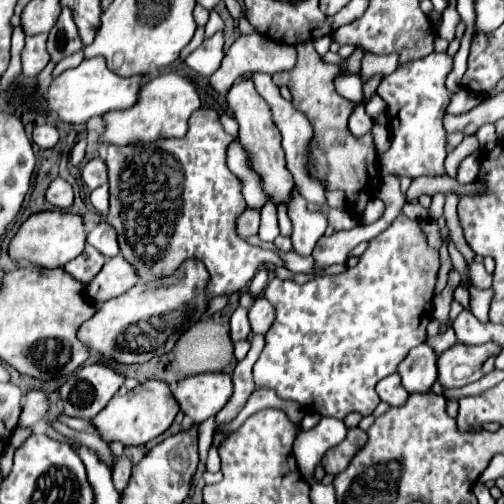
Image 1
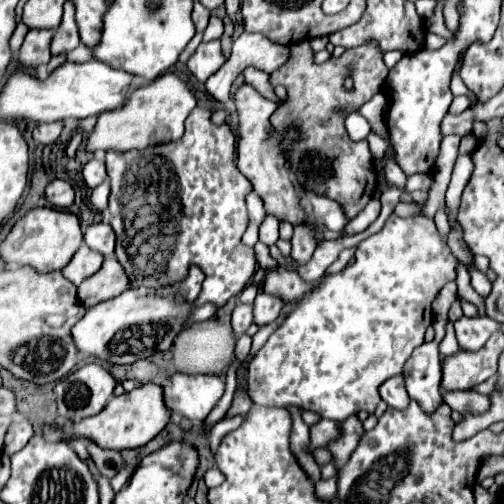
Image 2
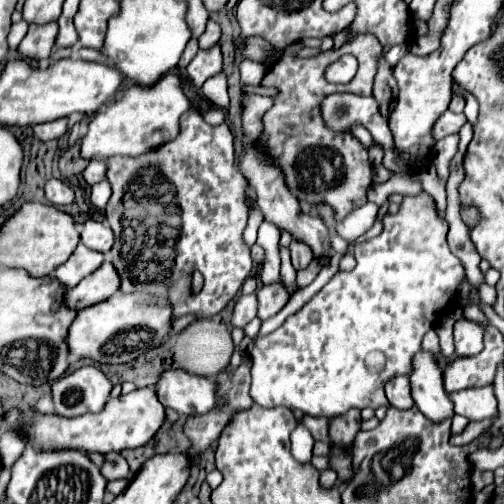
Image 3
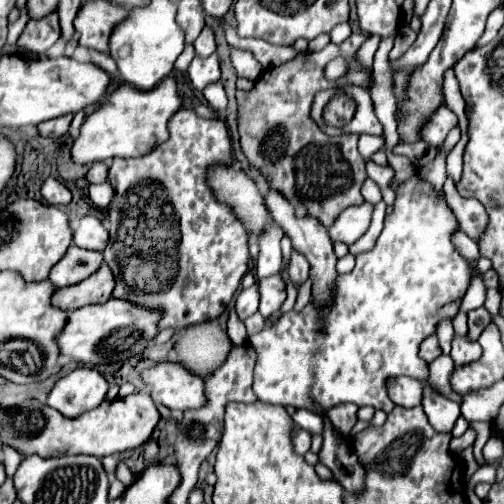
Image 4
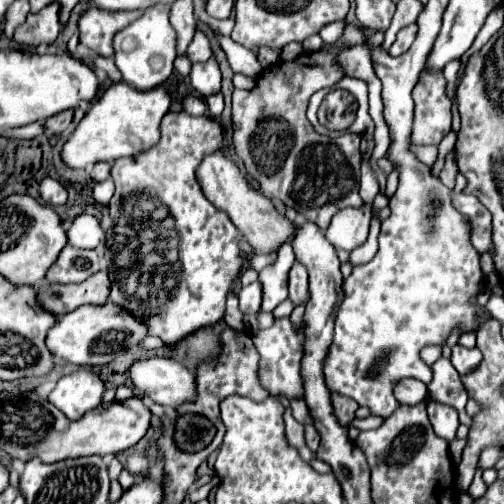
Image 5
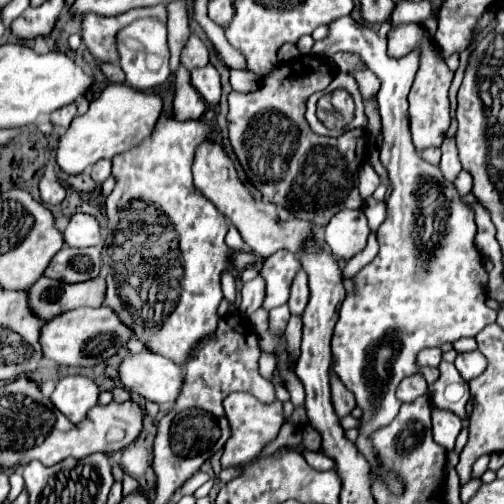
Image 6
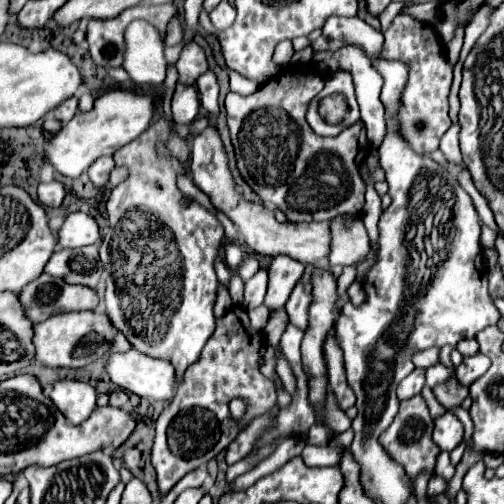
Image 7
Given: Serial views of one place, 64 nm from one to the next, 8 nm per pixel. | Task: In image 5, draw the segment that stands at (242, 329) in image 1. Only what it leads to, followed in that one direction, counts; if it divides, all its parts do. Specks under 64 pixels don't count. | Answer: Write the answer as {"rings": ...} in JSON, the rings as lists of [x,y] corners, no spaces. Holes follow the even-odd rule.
{"rings":[[[252,282],[250,286],[242,286],[238,292],[238,300],[240,300],[240,312],[242,314],[254,314],[260,310],[260,302],[262,302],[262,286],[260,282]]]}

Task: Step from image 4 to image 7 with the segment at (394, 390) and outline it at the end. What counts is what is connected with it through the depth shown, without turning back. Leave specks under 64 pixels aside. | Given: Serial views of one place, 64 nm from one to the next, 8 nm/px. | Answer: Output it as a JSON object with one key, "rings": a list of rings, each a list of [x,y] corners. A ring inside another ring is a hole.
{"rings":[[[416,368],[410,376],[406,376],[406,378],[400,382],[400,388],[398,388],[398,398],[400,398],[400,400],[414,398],[416,394],[422,392],[422,388],[424,388],[424,372],[426,372],[426,370]]]}

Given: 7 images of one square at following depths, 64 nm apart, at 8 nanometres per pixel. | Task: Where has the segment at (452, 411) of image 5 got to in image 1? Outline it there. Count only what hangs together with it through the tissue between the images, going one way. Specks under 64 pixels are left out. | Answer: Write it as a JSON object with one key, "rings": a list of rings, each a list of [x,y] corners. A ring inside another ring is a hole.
{"rings":[[[420,344],[408,352],[408,356],[400,362],[398,374],[402,376],[402,384],[410,394],[430,392],[430,386],[436,382],[436,354],[428,344]]]}

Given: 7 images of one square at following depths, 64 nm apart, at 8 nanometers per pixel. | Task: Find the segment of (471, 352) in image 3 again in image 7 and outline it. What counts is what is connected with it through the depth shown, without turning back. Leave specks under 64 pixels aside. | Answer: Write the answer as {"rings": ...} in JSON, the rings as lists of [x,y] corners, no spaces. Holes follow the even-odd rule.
{"rings":[[[484,354],[466,356],[460,366],[456,366],[456,376],[464,386],[470,386],[476,378],[480,378],[490,368],[490,360]]]}

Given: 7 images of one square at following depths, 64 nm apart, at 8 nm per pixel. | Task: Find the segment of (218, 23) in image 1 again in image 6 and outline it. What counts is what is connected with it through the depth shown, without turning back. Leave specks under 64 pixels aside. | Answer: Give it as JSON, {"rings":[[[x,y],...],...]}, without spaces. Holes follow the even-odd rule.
{"rings":[[[192,34],[190,40],[188,40],[188,44],[184,46],[180,62],[186,64],[188,70],[208,64],[208,48],[206,48],[206,44],[196,34]]]}

